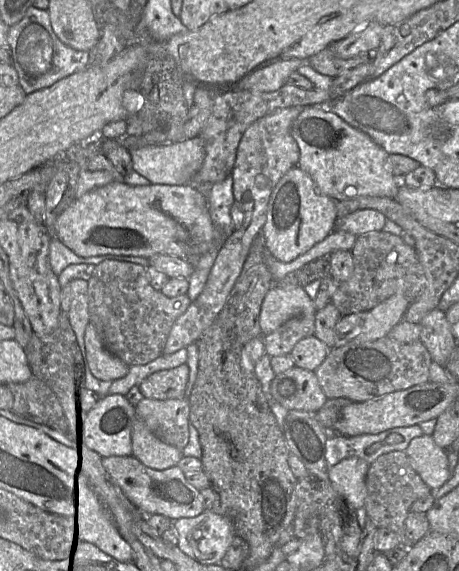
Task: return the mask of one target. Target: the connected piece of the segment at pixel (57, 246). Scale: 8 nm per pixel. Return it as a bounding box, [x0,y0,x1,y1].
[49,238,149,277]

